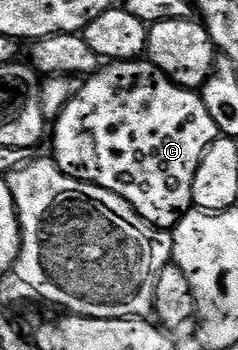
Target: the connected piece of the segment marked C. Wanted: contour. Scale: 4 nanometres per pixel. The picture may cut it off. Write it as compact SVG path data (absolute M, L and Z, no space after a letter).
M147 58L138 60L113 60L105 63L103 66L97 67L91 76L84 80L82 90L78 90L78 94L74 94L74 98L66 106L66 110L62 110L62 114L57 116L54 121L54 127L51 129L50 140L52 136L52 152L56 164L67 176L73 176L79 180L85 180L87 184L97 184L106 190L110 190L114 194L118 194L126 202L130 202L130 206L137 212L147 224L152 224L155 228L161 230L171 230L175 228L176 223L184 216L189 208L193 207L192 195L194 194L194 174L198 174L198 166L202 162L202 158L215 140L220 139L220 131L214 122L214 118L210 118L210 110L206 110L204 105L204 97L199 91L191 88L183 88L181 84L175 84L172 77L166 75L159 66L153 64Z

